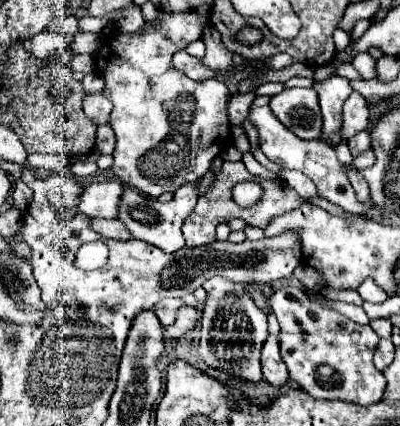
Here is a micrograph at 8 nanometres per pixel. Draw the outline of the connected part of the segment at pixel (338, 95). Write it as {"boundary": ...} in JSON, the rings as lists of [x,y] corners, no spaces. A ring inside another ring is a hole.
{"boundary":[[[330,76],[322,82],[314,82],[312,88],[318,94],[322,116],[324,116],[324,136],[338,134],[342,128],[342,104],[350,96],[350,80],[342,76]]]}

